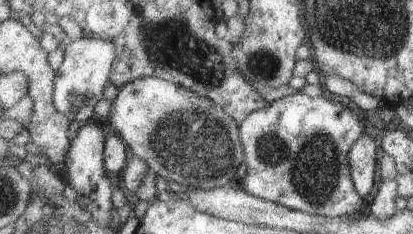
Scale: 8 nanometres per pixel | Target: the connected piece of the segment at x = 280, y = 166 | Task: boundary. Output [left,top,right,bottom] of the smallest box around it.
[239,91,365,218]

